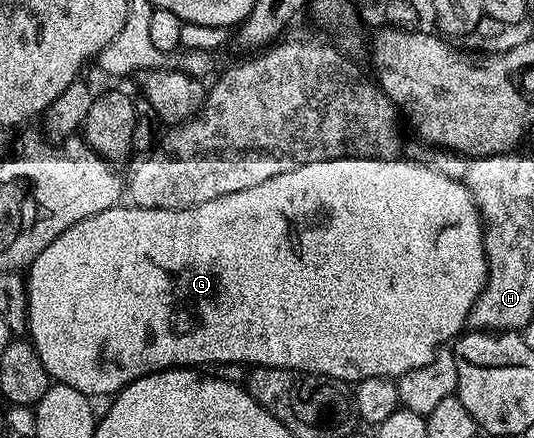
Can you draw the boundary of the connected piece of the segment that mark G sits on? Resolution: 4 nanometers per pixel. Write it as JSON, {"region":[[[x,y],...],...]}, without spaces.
{"region":[[[403,157],[398,159],[331,159],[330,161],[310,161],[310,165],[302,165],[302,169],[290,169],[290,173],[278,173],[270,177],[270,181],[262,181],[262,185],[254,185],[250,189],[238,189],[238,193],[226,193],[226,197],[214,197],[214,201],[202,201],[202,205],[194,205],[190,209],[146,209],[131,205],[117,205],[102,213],[94,213],[94,217],[86,217],[86,221],[78,221],[66,229],[38,257],[26,271],[28,284],[28,330],[27,338],[32,347],[42,357],[42,365],[46,365],[49,376],[57,383],[70,385],[70,389],[78,389],[78,393],[89,397],[96,395],[115,396],[128,383],[138,381],[155,371],[165,371],[171,367],[190,367],[200,369],[203,363],[243,363],[252,367],[277,367],[291,371],[307,371],[309,375],[325,375],[331,379],[355,385],[363,379],[382,377],[383,379],[399,380],[400,376],[414,369],[422,369],[422,365],[430,365],[434,357],[453,342],[465,330],[470,309],[482,293],[488,280],[488,258],[484,248],[484,225],[480,211],[476,207],[470,189],[463,181],[446,177],[446,173],[438,173],[438,169],[430,169],[430,165],[418,165]]]}

